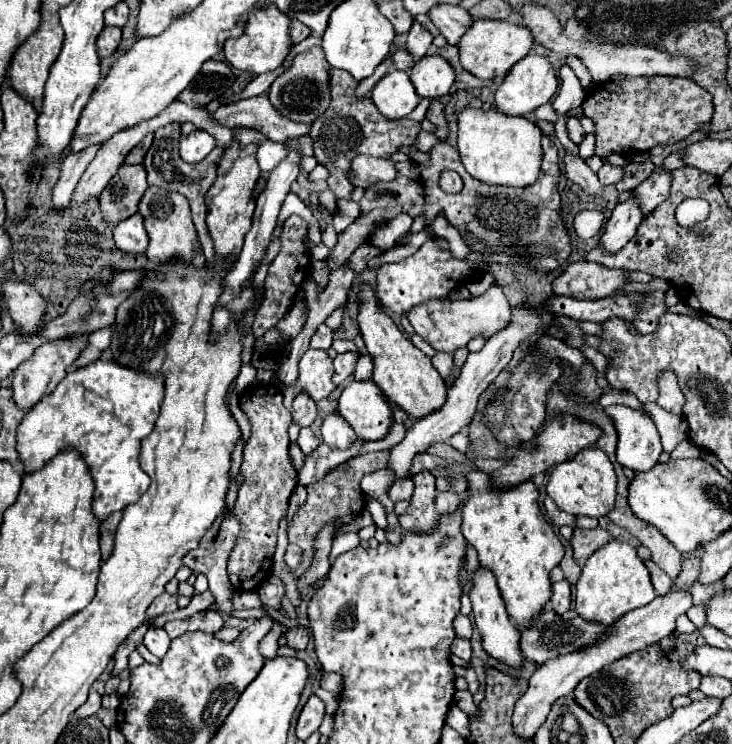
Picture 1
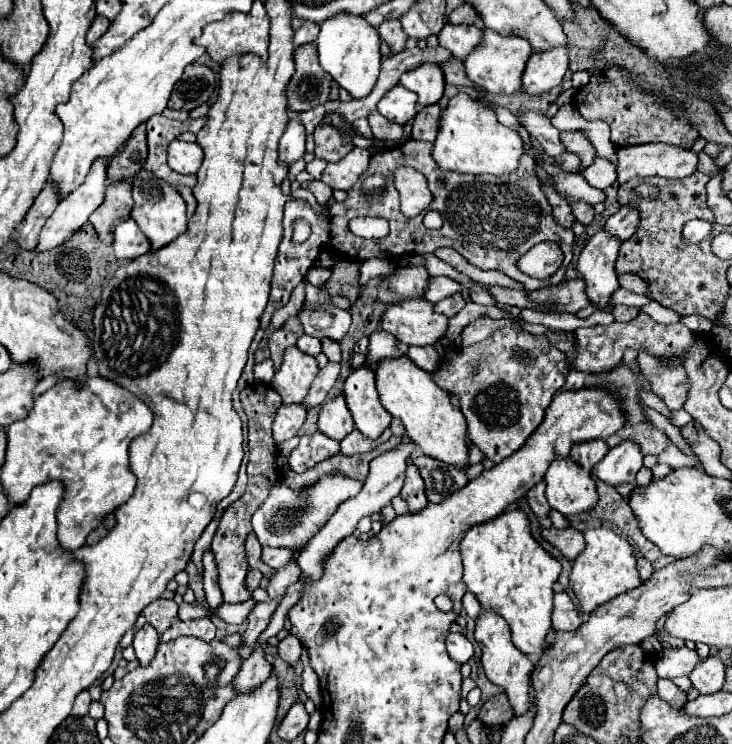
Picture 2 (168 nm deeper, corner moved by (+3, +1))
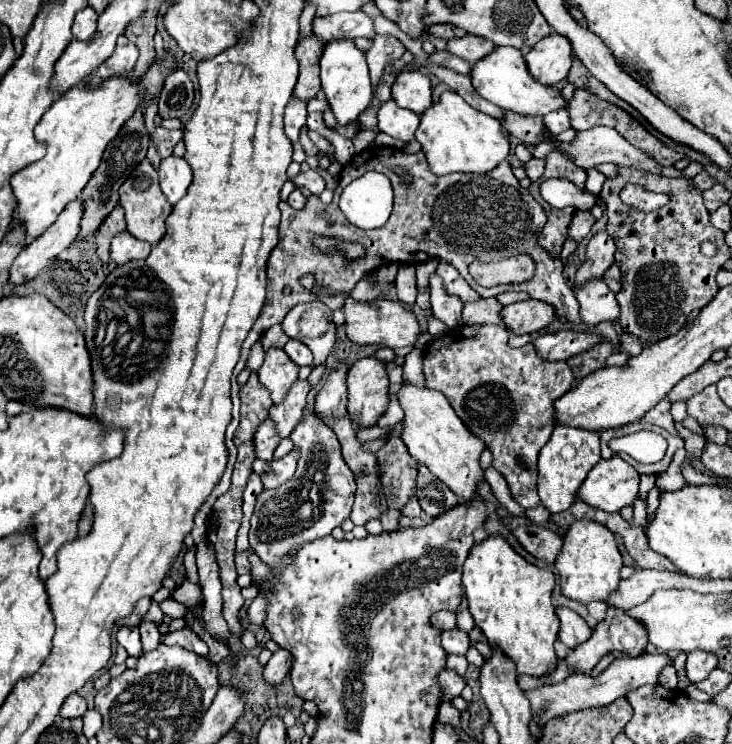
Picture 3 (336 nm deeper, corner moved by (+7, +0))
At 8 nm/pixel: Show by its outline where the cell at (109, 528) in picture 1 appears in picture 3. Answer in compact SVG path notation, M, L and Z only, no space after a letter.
M87 504L87 506L85 506L85 512L83 512L81 520L79 520L79 536L87 536L87 534L91 532L91 528L93 528L93 518L95 518L93 506Z

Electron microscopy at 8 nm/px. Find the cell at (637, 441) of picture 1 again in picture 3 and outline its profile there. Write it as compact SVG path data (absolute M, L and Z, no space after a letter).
M619 456L599 460L581 484L579 500L605 512L617 512L633 504L639 492L639 472Z

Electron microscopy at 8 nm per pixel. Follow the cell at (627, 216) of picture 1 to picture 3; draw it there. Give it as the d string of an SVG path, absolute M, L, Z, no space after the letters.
M591 278L577 286L575 296L581 304L581 320L585 324L619 320L619 304L603 278Z

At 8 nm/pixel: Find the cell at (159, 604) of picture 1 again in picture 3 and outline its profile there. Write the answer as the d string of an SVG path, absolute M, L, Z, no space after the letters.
M143 620L143 622L139 624L139 630L141 630L143 652L157 648L157 644L161 642L161 636L163 636L163 634L159 632L159 624L157 624L157 622L151 622L151 620Z

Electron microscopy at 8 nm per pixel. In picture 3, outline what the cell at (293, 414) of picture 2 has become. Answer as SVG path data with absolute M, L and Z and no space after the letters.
M267 418L257 428L257 436L255 436L255 452L257 452L257 458L271 460L279 442L281 442L281 436L279 436L279 432L275 428L275 422L271 418Z

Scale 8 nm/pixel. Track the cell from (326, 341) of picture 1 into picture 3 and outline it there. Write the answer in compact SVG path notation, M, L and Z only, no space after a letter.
M289 340L283 350L289 354L289 358L293 358L293 362L297 362L299 366L309 366L313 362L313 352L303 344L303 342L297 342L297 340Z

